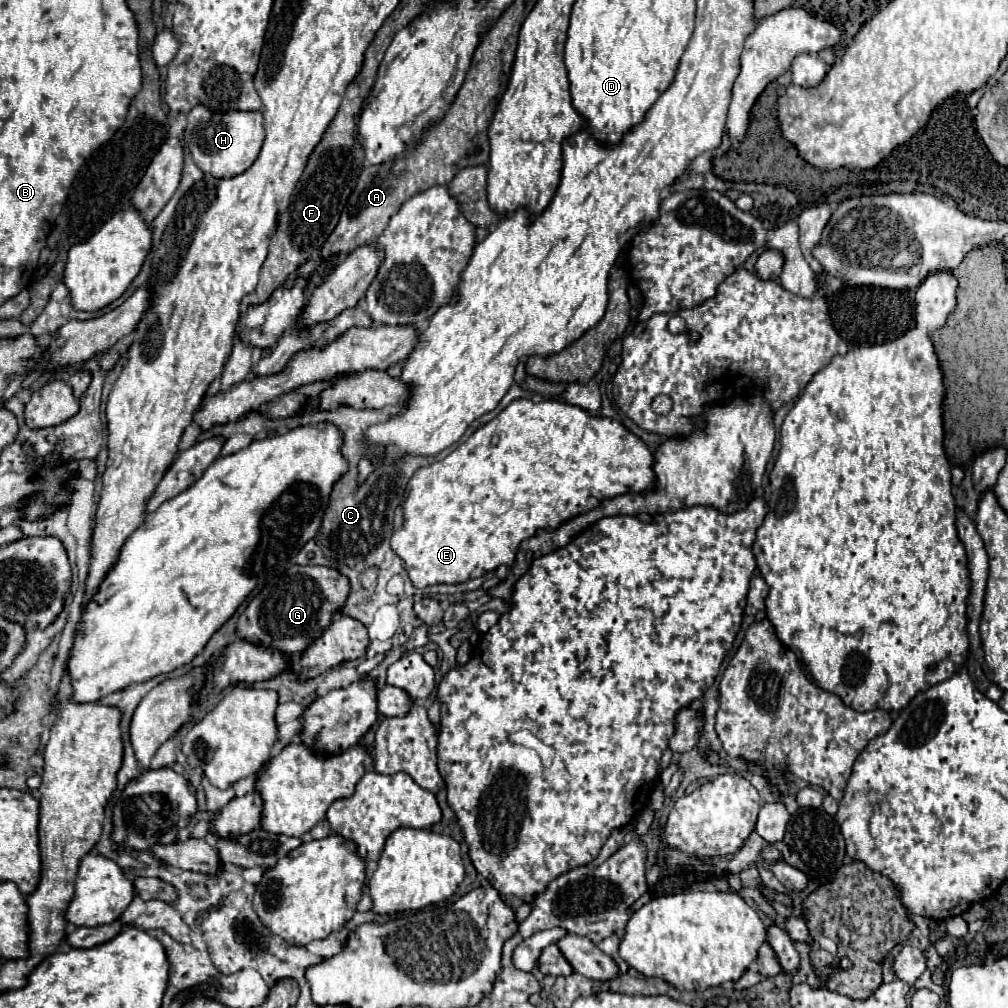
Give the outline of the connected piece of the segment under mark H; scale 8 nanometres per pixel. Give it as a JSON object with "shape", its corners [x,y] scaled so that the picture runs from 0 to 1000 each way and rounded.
{"shape":[[[193,105],[186,113],[184,141],[193,157],[193,163],[211,177],[231,177],[241,173],[257,155],[261,143],[261,113],[259,111],[225,111],[211,113],[201,105]]]}

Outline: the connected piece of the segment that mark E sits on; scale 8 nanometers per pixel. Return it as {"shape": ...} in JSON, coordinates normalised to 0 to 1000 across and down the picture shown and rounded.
{"shape":[[[517,395],[517,397],[507,399],[487,419],[477,423],[465,437],[455,440],[443,454],[434,456],[426,462],[420,462],[410,470],[408,478],[404,480],[404,494],[398,502],[398,510],[392,512],[392,528],[390,528],[390,534],[388,534],[388,544],[402,558],[406,573],[408,573],[410,581],[414,581],[414,583],[422,583],[422,581],[430,581],[430,579],[453,579],[453,577],[461,577],[461,575],[467,575],[467,573],[475,573],[475,571],[481,571],[483,567],[489,567],[497,560],[509,560],[517,538],[523,536],[523,534],[529,534],[535,526],[549,528],[559,518],[592,504],[598,496],[604,496],[604,494],[610,494],[610,492],[622,490],[622,488],[626,490],[628,484],[630,484],[630,490],[638,490],[638,488],[648,486],[650,484],[648,458],[650,456],[648,456],[648,448],[644,446],[644,442],[636,435],[626,431],[616,419],[612,419],[608,415],[588,413],[574,403],[555,399],[555,397],[529,399],[529,397]]]}

